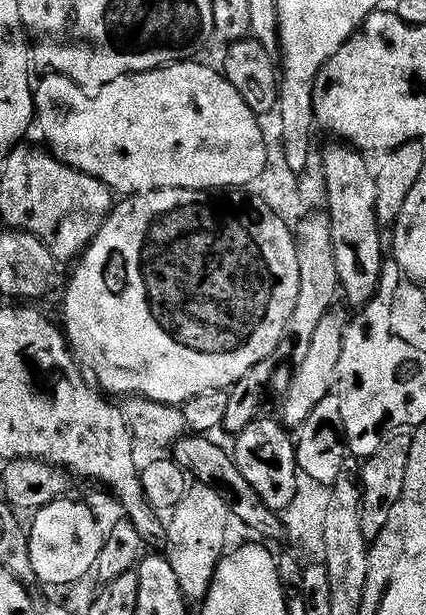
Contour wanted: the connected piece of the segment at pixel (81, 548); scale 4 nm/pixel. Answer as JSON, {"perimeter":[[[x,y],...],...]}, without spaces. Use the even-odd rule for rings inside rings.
{"perimeter":[[[62,498],[47,506],[36,509],[32,513],[33,525],[28,525],[29,562],[28,567],[45,584],[77,584],[85,575],[92,573],[97,567],[97,559],[103,550],[106,533],[102,530],[97,516],[85,504],[80,504],[74,498]]]}

